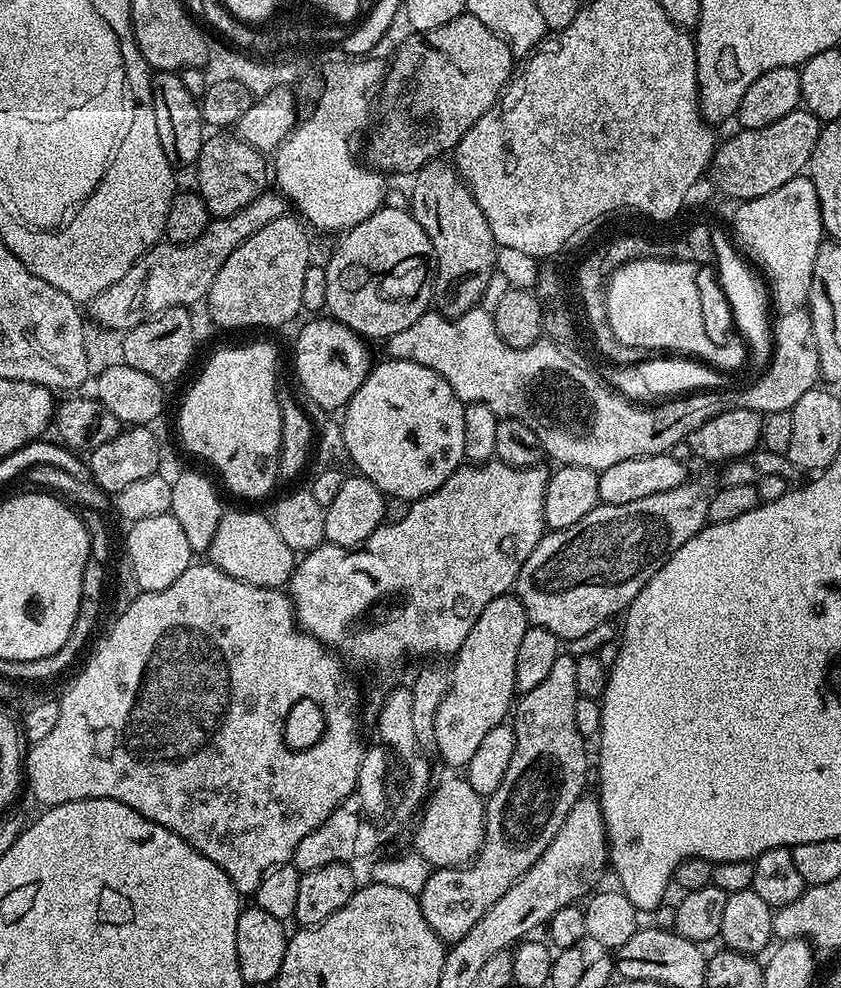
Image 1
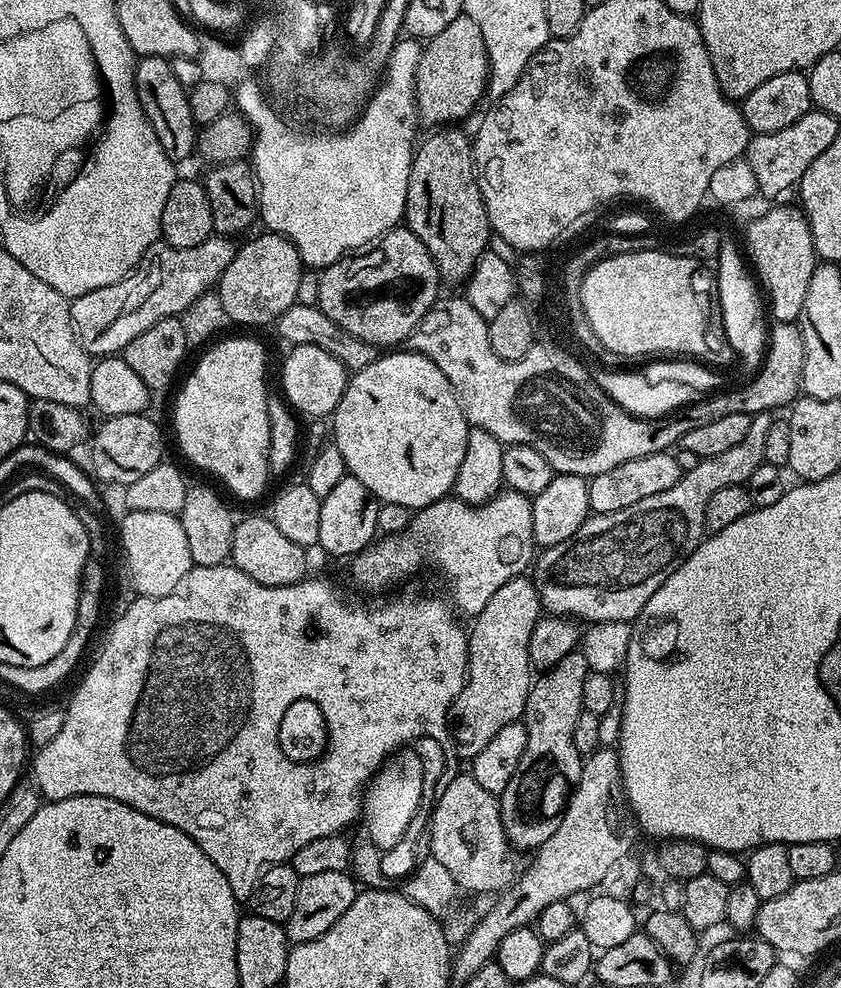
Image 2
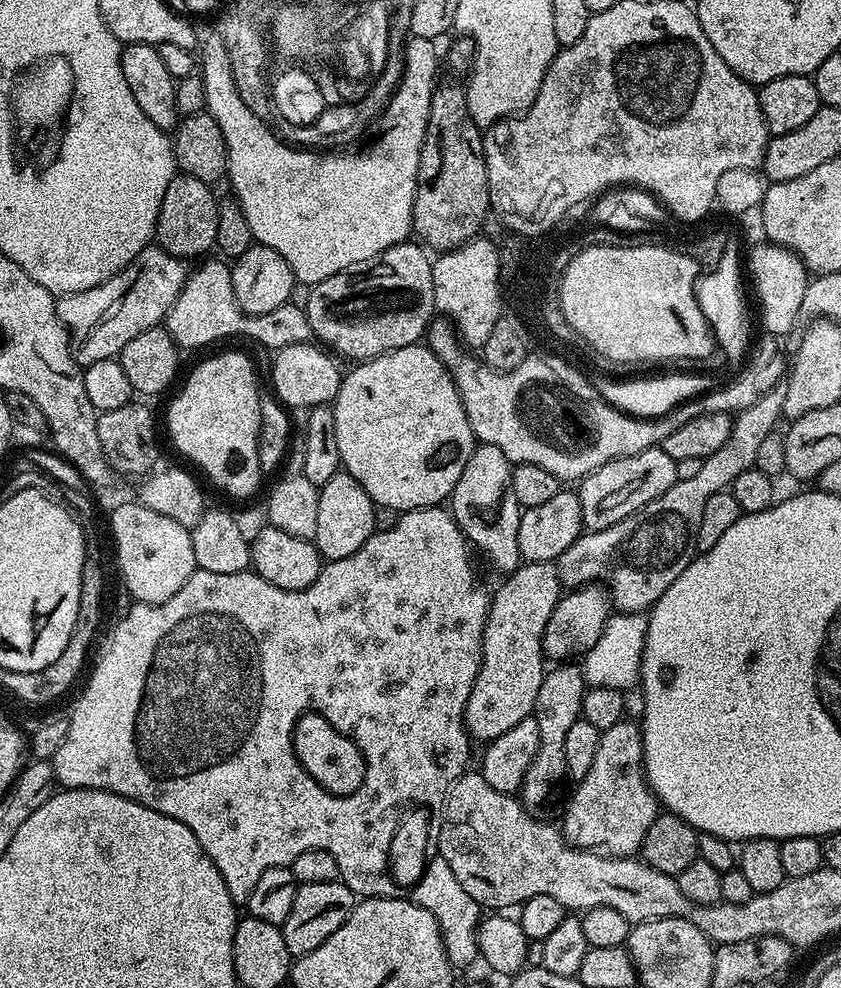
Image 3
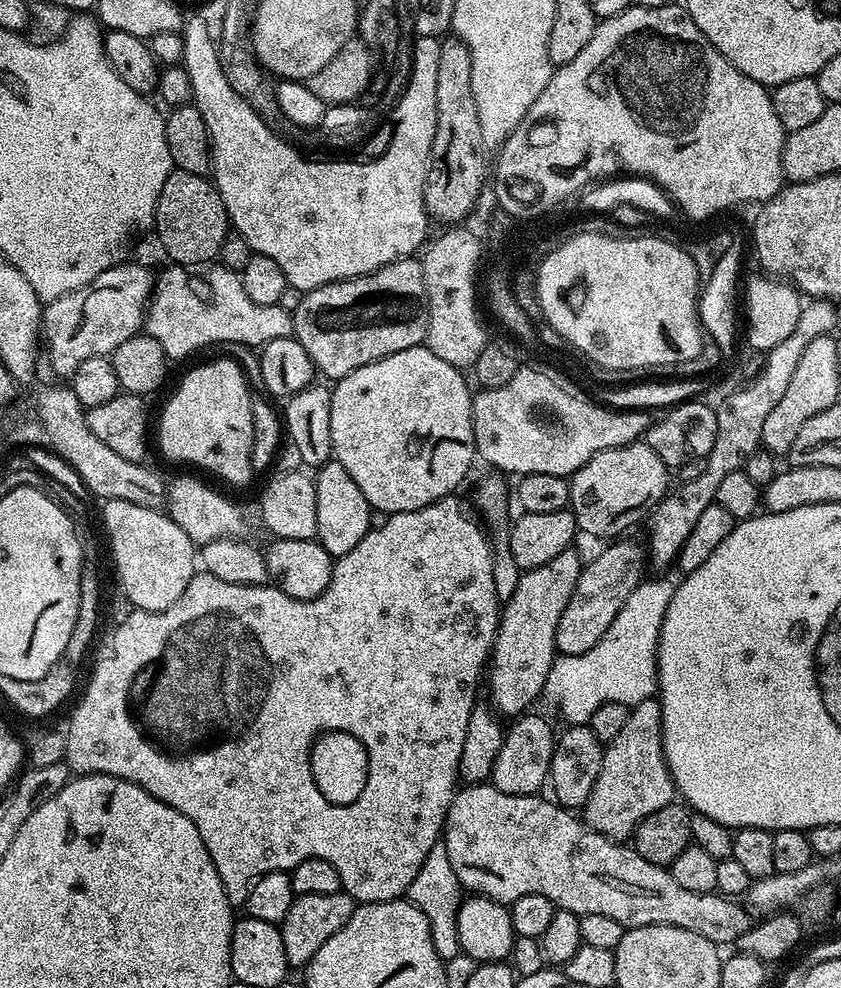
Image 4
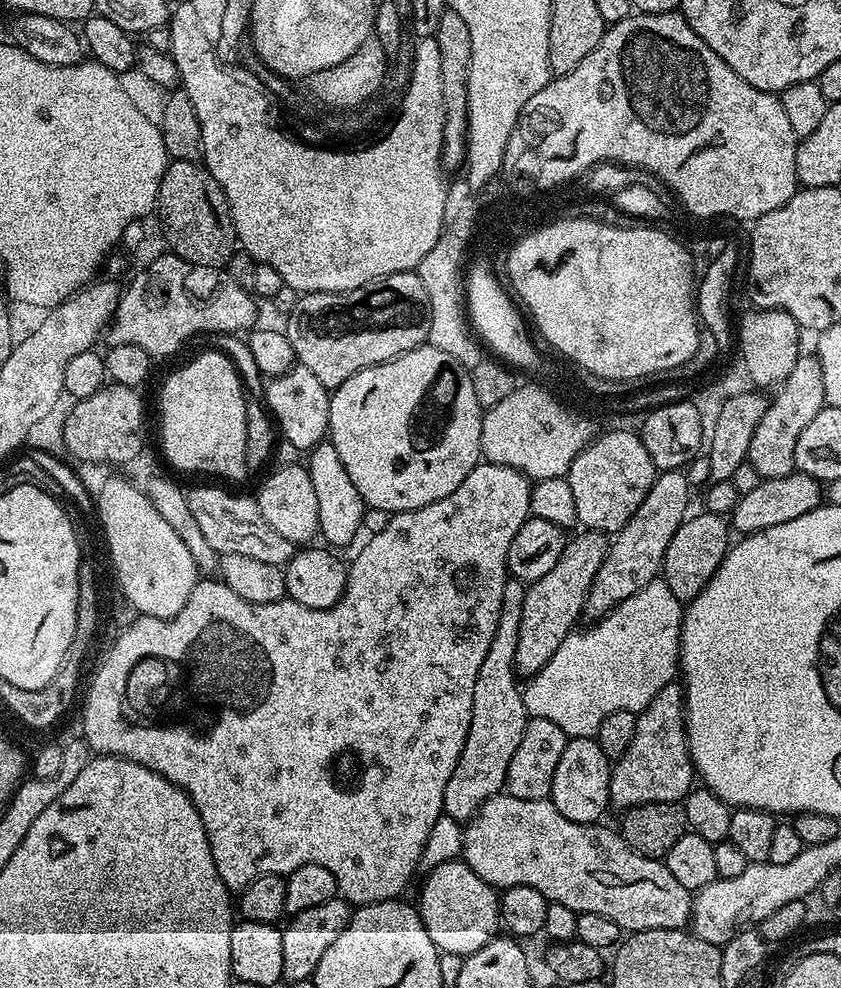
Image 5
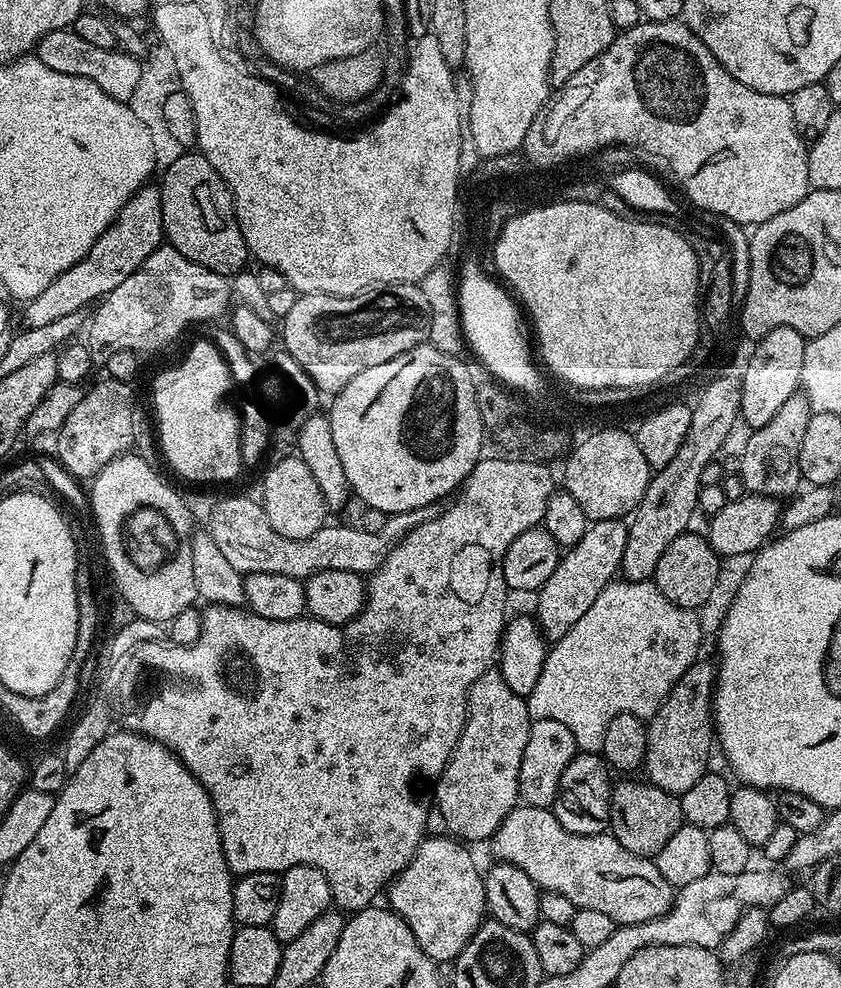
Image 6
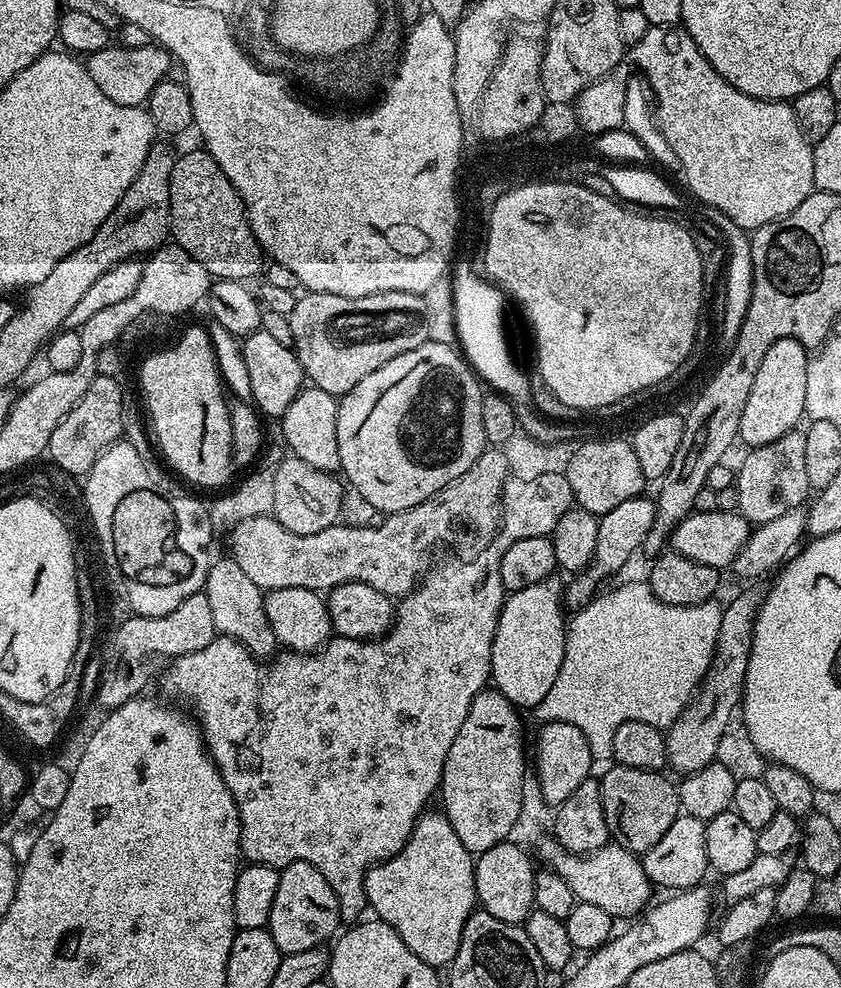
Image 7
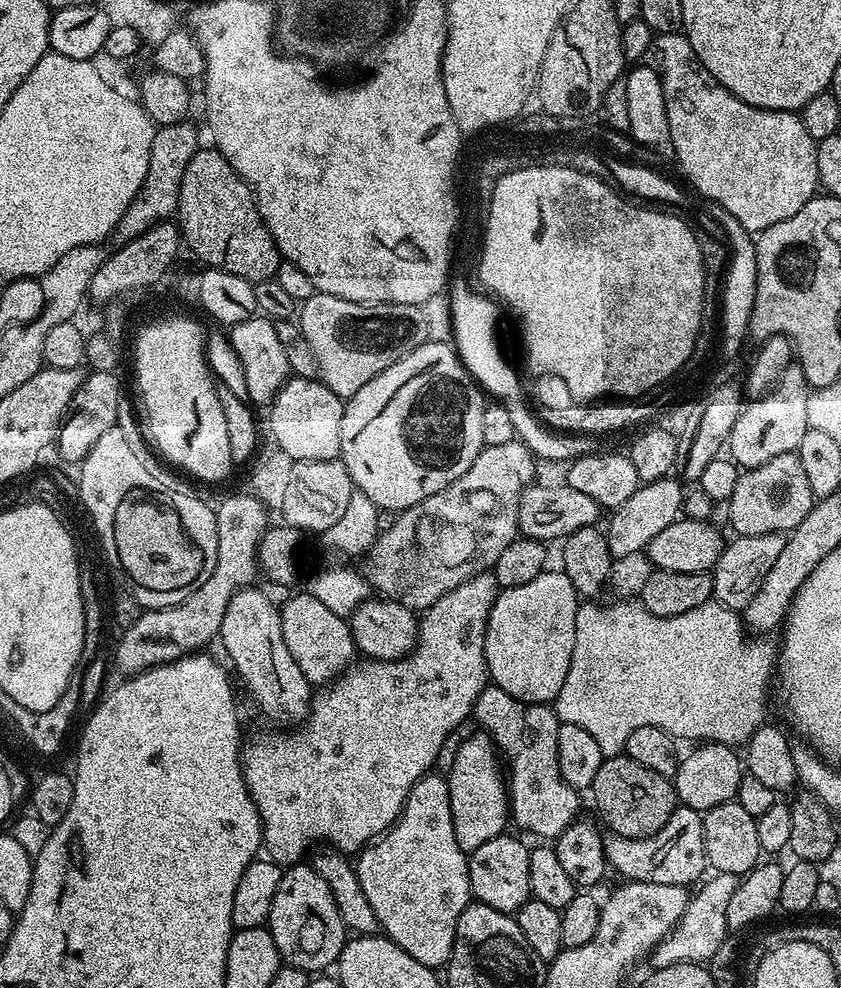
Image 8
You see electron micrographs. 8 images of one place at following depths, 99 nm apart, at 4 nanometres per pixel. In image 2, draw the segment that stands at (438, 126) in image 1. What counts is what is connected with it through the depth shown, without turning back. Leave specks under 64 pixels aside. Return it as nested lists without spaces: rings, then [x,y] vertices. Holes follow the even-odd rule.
[[[461,14],[435,38],[423,45],[416,71],[416,110],[421,121],[431,126],[464,122],[488,92],[488,55],[482,30],[474,18]]]

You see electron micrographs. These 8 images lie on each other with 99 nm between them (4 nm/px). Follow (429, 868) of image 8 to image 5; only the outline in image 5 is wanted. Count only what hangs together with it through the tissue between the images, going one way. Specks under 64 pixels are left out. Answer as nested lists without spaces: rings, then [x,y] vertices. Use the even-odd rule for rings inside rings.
[[[463,859],[442,862],[433,872],[423,877],[424,885],[420,888],[418,911],[430,934],[430,942],[441,953],[463,958],[482,950],[486,942],[497,935],[501,927],[500,898],[497,889],[487,884]]]

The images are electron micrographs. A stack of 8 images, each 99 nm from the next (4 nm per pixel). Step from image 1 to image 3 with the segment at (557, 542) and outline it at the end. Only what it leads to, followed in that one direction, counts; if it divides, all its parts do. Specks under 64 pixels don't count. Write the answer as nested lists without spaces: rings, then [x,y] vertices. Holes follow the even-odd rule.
[[[781,382],[762,394],[754,406],[735,413],[726,446],[722,446],[718,454],[710,454],[710,458],[702,462],[702,470],[698,470],[698,474],[677,480],[666,494],[654,498],[654,502],[642,506],[642,510],[622,518],[622,522],[606,526],[606,530],[585,531],[580,535],[574,546],[554,561],[561,585],[571,590],[603,582],[610,589],[611,603],[619,611],[647,613],[658,598],[666,594],[670,582],[674,582],[674,578],[678,578],[692,557],[697,555],[698,525],[702,523],[706,502],[714,494],[731,489],[734,478],[738,478],[742,470],[754,467],[754,457],[758,455],[766,434],[777,431],[776,423],[784,416],[785,402],[786,383]]]

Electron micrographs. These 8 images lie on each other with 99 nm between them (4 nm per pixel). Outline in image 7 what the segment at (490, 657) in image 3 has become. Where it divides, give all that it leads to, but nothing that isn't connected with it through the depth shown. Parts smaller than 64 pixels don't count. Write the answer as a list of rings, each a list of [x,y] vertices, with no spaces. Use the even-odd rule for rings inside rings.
[[[641,494],[630,498],[630,502],[622,502],[622,506],[614,506],[614,510],[610,510],[604,516],[599,517],[600,525],[598,526],[598,546],[594,550],[594,558],[591,564],[584,569],[583,572],[573,575],[572,580],[563,589],[562,596],[566,601],[567,607],[572,610],[579,610],[597,595],[598,587],[596,583],[599,582],[603,576],[608,576],[611,572],[620,572],[628,564],[628,559],[637,551],[638,553],[643,549],[644,539],[650,534],[650,530],[656,521],[656,502],[655,499],[649,498],[647,495]]]

